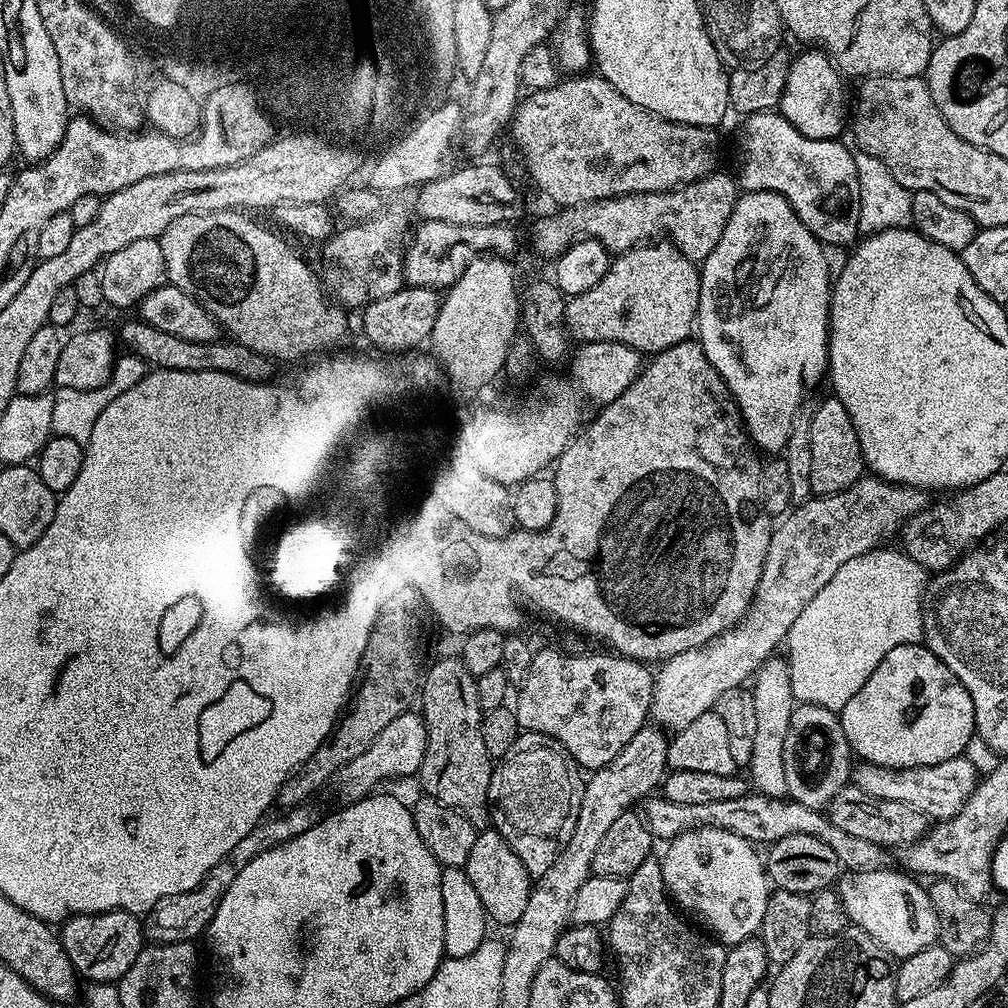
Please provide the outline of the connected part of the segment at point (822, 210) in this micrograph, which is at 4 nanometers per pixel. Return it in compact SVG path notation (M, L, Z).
M762 111L753 116L743 117L742 123L744 125L740 128L740 176L738 175L738 184L744 192L772 192L782 194L790 206L798 214L798 218L802 219L803 225L806 226L811 233L814 233L820 242L826 246L844 246L851 245L859 233L860 221L860 198L861 191L858 187L858 174L857 164L853 151L850 151L841 143L839 139L826 140L826 139L812 139L802 135L801 132L789 122L785 116L781 115L779 111Z

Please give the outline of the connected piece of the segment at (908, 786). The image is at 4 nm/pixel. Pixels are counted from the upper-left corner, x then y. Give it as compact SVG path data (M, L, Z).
M967 755L955 756L946 762L934 766L914 766L913 768L887 768L877 764L857 763L852 769L851 783L858 790L874 798L886 798L890 802L906 802L914 806L929 821L948 820L962 810L978 783L976 767L970 763Z

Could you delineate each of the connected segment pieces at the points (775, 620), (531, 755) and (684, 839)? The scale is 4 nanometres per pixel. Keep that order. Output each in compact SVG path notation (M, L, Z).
M865 474L860 477L858 482L854 482L854 486L850 486L838 494L834 494L833 496L816 496L815 498L805 500L803 504L795 505L795 507L781 519L785 520L782 521L781 524L779 521L772 529L770 550L766 550L766 562L762 570L762 578L759 579L758 590L755 591L755 597L752 599L751 606L748 607L748 612L740 623L724 631L721 636L714 637L709 644L691 648L682 654L674 654L671 658L663 661L663 663L659 665L660 672L658 668L652 682L652 701L650 702L650 710L648 711L651 723L659 726L661 729L667 730L669 733L675 734L683 730L686 726L690 726L690 722L694 722L694 718L699 718L701 714L713 711L718 702L718 698L722 698L722 694L726 694L726 690L734 690L735 688L747 685L749 681L755 677L756 671L761 668L765 660L771 659L771 656L775 653L773 651L776 646L779 643L781 645L784 641L787 641L790 626L794 626L798 614L802 614L802 610L806 610L810 598L814 598L814 594L818 594L818 590L822 590L822 586L826 586L826 582L830 582L830 578L834 578L834 574L838 574L838 570L842 566L846 566L846 562L850 562L854 558L858 558L867 552L874 552L885 542L891 541L888 539L890 539L891 536L893 539L915 512L921 512L922 509L929 507L930 499L928 500L928 496L929 493L923 488L912 488L908 484L891 484L889 480L881 480L879 476Z
M524 732L516 737L516 747L506 756L499 757L493 767L488 791L488 809L492 811L492 828L502 834L502 838L522 858L522 866L526 866L529 876L538 878L554 866L558 854L570 842L570 834L574 834L574 822L578 822L578 810L582 806L585 777L582 769L562 745L556 743L541 732Z
M704 825L672 838L667 848L660 869L669 897L685 913L701 916L719 943L740 944L763 929L770 881L765 861L756 857L757 849L751 841L730 830Z

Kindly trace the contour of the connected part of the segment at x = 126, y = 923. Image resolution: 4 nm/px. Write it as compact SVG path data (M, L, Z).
M99 912L98 914L82 914L71 916L69 920L59 925L58 935L62 946L66 950L66 958L74 966L77 977L88 979L92 984L115 985L134 966L134 958L146 947L146 928L141 917L134 912Z

